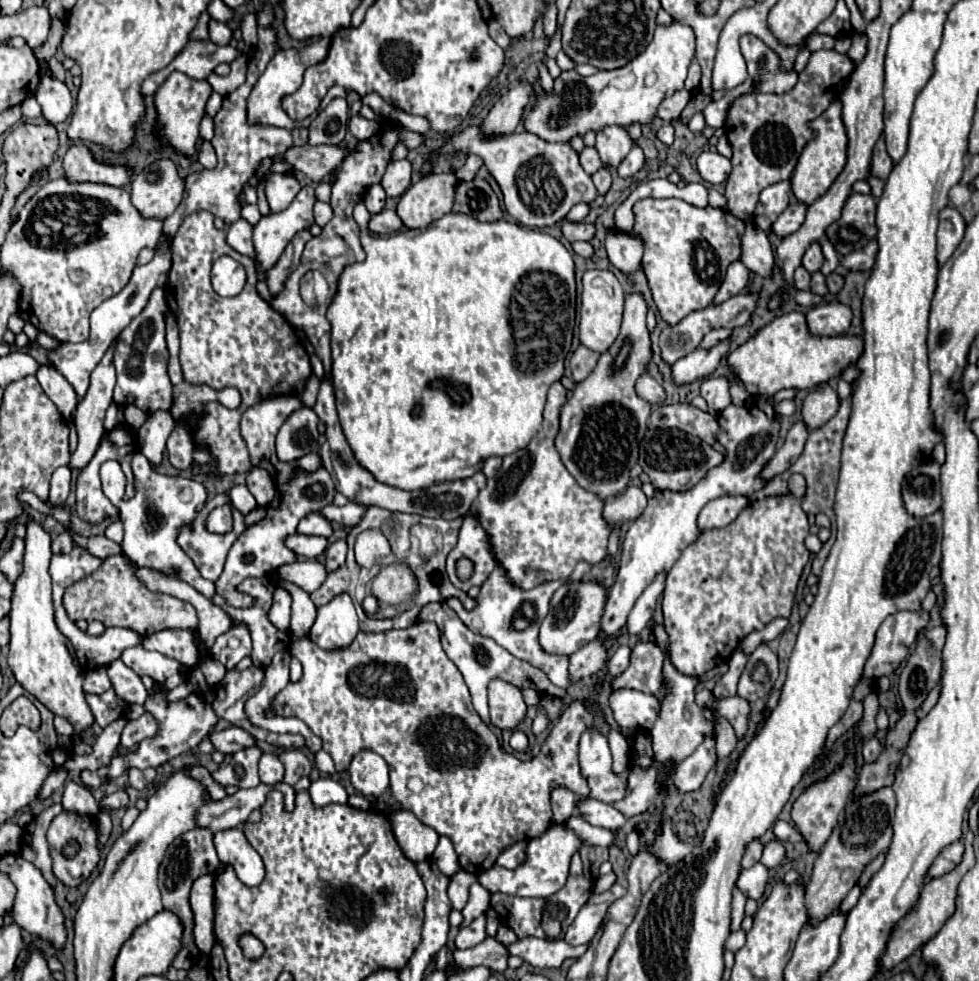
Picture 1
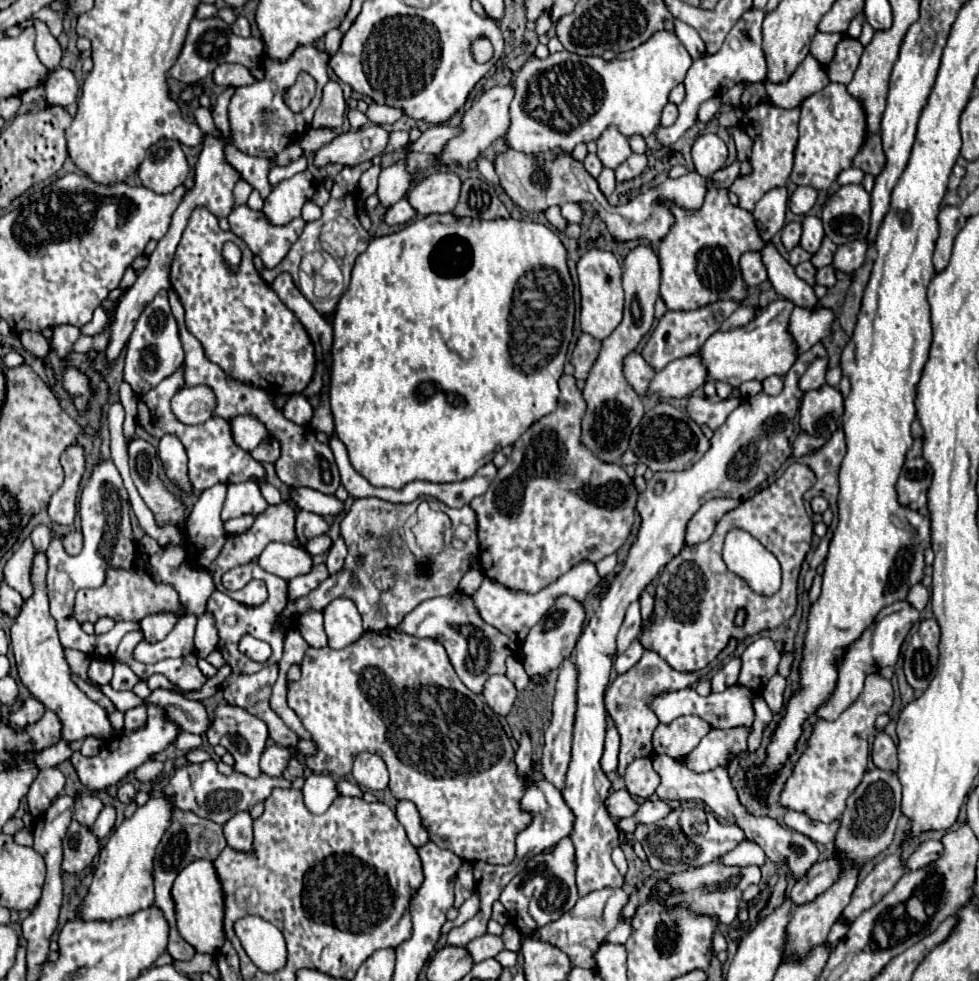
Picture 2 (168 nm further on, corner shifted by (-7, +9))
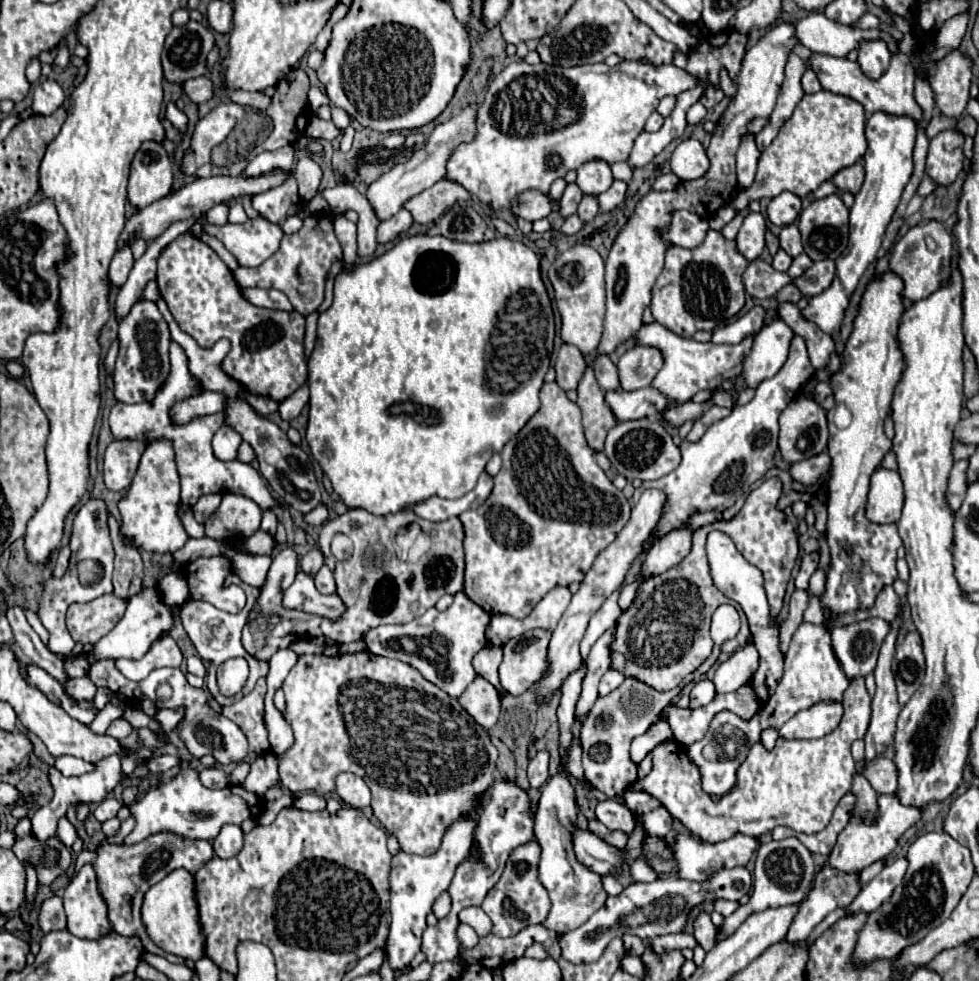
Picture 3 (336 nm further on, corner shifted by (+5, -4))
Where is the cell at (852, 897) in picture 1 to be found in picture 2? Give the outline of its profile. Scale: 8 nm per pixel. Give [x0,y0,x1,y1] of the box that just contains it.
[827,920,850,947]

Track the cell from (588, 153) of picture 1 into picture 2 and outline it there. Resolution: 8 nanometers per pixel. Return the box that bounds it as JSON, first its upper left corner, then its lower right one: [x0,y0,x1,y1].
[583,154,603,178]

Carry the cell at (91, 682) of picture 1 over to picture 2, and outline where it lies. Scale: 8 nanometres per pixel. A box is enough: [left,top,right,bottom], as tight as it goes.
[87,660,113,684]

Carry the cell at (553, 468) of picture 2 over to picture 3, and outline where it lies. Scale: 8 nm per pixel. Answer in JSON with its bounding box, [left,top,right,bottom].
[459,383,629,617]

